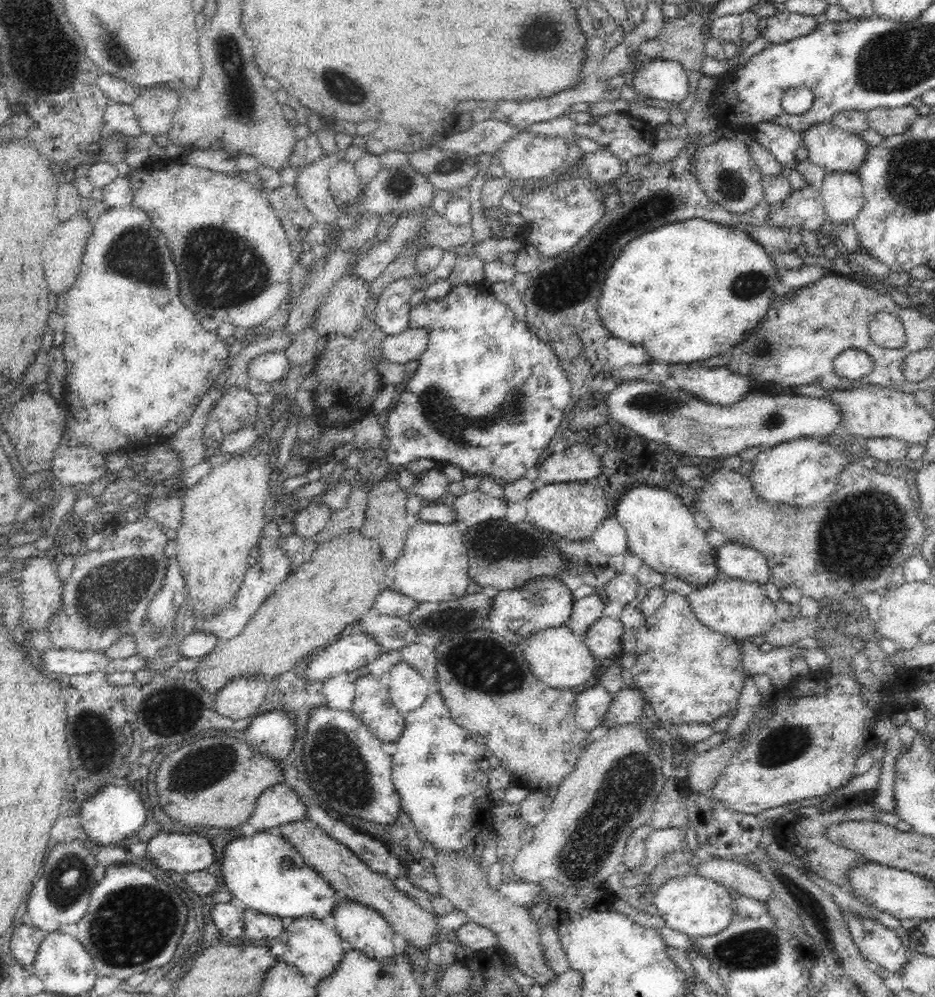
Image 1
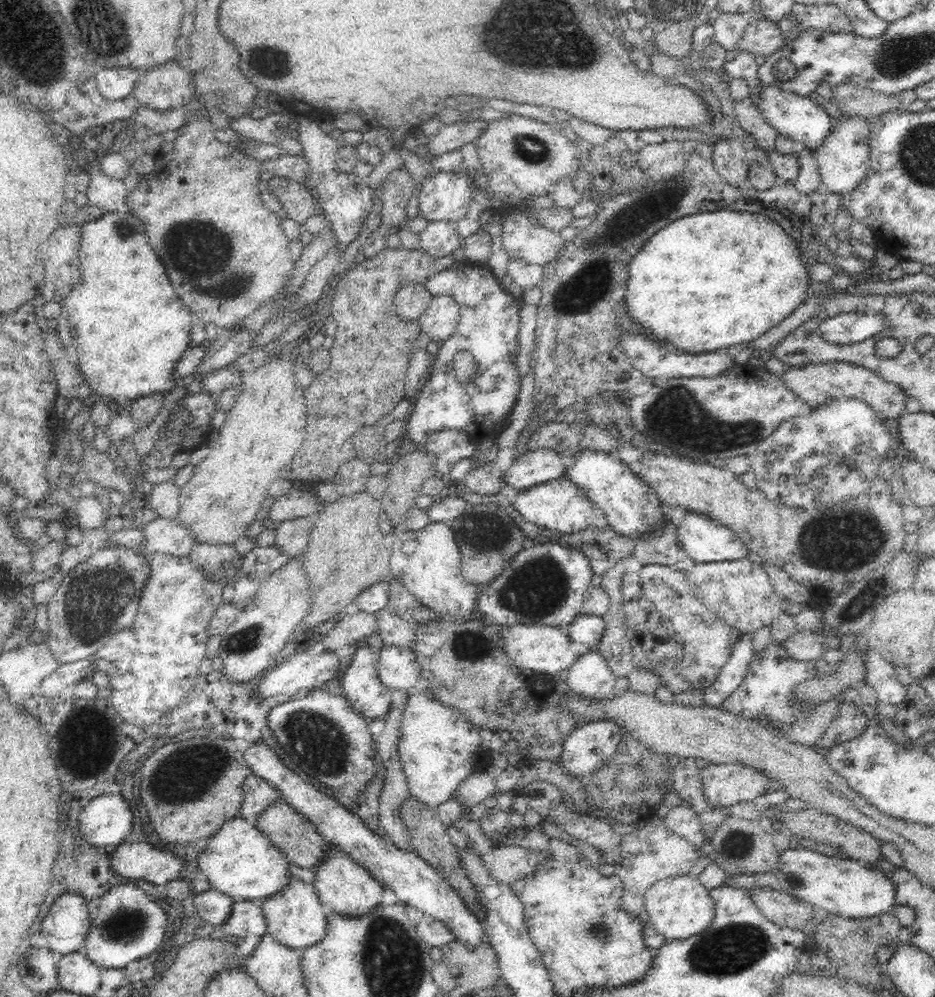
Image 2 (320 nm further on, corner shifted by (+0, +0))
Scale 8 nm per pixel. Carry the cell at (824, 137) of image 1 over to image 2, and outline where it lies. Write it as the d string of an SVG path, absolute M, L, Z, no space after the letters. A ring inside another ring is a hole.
M766 83L759 88L758 97L760 97L758 106L755 108L768 124L778 133L788 135L796 146L806 147L815 152L830 136L830 132L832 132L831 117L820 106L816 106L810 98L803 98L798 94Z

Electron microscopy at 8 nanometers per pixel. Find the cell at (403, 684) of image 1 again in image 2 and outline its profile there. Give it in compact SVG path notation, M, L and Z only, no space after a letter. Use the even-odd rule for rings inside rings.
M385 645L379 656L377 673L388 689L408 691L412 688L420 670L411 648Z

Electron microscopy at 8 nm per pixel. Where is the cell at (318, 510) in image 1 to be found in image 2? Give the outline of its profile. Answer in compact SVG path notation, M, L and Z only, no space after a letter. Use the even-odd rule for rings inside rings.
M300 517L285 520L274 527L275 544L282 554L290 557L303 555L309 543L309 534L313 527L314 517Z

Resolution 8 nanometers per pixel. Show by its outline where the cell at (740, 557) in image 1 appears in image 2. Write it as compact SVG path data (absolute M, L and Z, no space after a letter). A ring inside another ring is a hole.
M694 511L684 516L676 534L683 549L696 563L738 560L749 553L738 534Z

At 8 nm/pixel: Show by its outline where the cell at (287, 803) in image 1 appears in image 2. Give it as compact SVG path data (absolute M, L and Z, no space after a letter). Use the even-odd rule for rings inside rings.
M250 773L244 781L242 806L238 816L254 821L274 801L281 798L280 792L263 778Z

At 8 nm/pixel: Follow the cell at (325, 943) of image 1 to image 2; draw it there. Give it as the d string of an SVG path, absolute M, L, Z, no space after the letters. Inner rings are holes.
M290 877L287 885L276 894L268 896L260 903L266 922L267 932L276 941L290 949L305 949L322 940L326 932L327 916L322 911L313 884L304 883L297 877Z

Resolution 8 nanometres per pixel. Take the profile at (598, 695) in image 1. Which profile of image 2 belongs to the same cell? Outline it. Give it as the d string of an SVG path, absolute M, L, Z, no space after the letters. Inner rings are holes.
M597 648L578 656L566 678L570 692L586 699L605 699L616 695L617 676L608 664Z

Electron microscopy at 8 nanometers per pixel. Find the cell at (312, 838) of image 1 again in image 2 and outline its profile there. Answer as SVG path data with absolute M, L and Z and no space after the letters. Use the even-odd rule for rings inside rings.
M281 799L274 801L254 820L254 823L266 835L266 838L287 856L287 861L292 865L312 871L325 857L327 842L316 826Z

